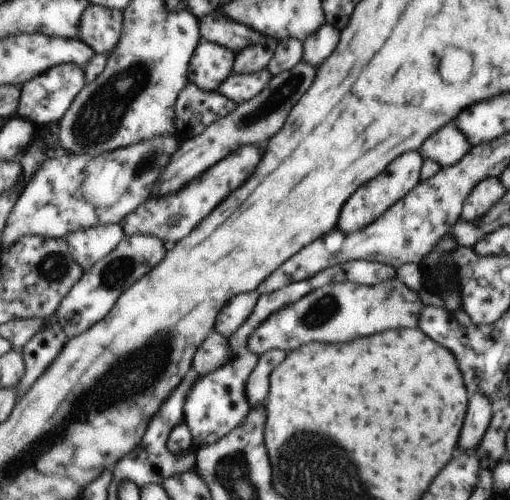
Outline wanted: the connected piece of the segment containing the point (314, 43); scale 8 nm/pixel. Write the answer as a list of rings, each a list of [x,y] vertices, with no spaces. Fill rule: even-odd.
[[[325,23],[321,25],[313,35],[308,35],[302,41],[303,55],[301,62],[309,65],[319,65],[337,45],[339,31],[333,27],[333,24]]]

